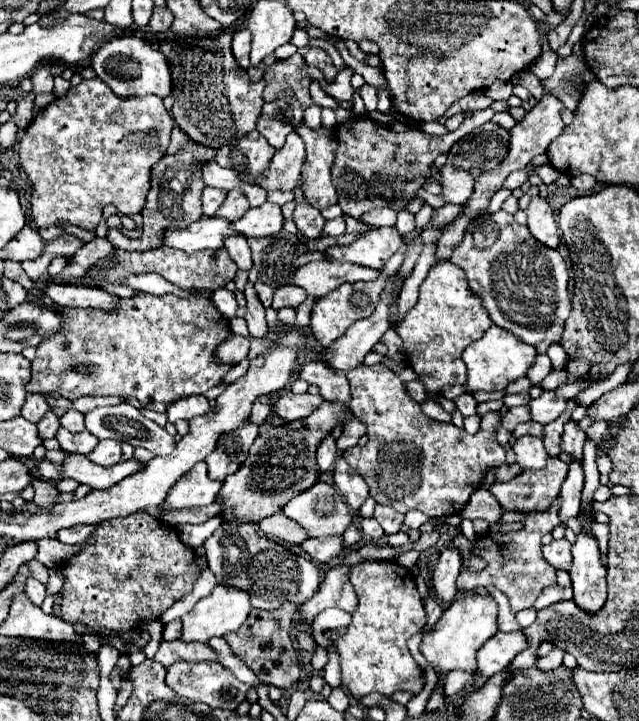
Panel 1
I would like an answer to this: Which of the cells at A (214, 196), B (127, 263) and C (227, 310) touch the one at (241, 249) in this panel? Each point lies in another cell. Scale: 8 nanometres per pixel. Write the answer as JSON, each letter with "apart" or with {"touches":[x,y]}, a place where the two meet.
{"A":"apart","B":{"touches":[231,258]},"C":"apart"}

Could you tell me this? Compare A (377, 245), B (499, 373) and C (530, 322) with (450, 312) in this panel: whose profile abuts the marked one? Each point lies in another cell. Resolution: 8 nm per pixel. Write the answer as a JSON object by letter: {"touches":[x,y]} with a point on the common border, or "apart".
{"A":"apart","B":{"touches":[465,348]},"C":{"touches":[471,291]}}

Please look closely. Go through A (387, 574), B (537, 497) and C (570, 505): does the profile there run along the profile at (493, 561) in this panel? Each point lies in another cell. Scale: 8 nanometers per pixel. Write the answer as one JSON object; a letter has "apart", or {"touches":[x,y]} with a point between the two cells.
{"A":"apart","B":{"touches":[546,508]},"C":{"touches":[559,508]}}

